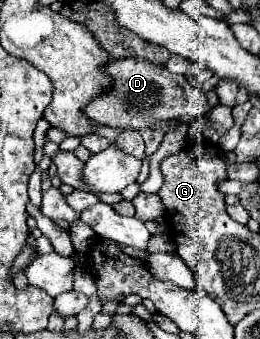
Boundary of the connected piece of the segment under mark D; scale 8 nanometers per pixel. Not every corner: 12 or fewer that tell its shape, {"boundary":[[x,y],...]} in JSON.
{"boundary":[[118,59],[86,117],[118,129],[204,117],[200,87],[162,65]]}

